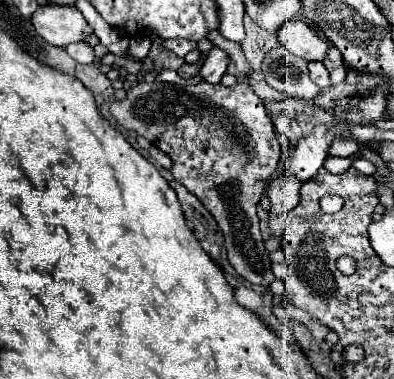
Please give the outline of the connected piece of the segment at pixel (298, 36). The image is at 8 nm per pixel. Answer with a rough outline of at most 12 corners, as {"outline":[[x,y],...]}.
{"outline":[[289,19],[279,41],[305,61],[323,61],[329,45],[301,19]]}

